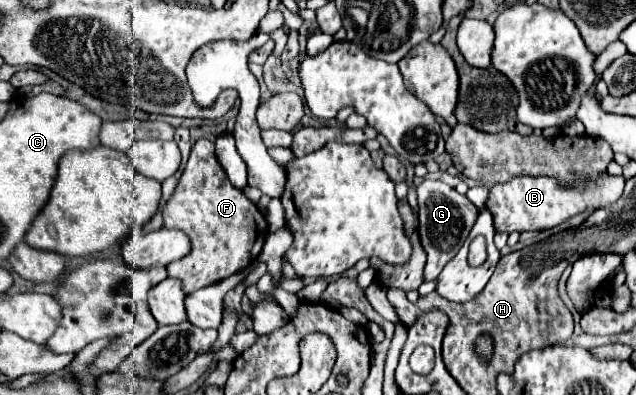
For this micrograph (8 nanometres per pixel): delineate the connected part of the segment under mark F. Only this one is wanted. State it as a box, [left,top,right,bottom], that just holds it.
[163,137,269,295]

